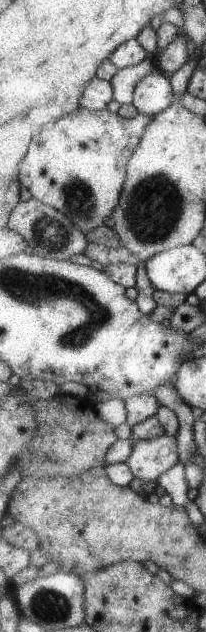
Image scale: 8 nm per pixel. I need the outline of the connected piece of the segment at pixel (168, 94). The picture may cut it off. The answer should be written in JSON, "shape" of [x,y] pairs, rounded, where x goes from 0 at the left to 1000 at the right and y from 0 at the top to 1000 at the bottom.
{"shape":[[[757,109],[665,134],[646,165],[680,180],[748,187],[835,168],[850,157],[850,144],[820,120]]]}

